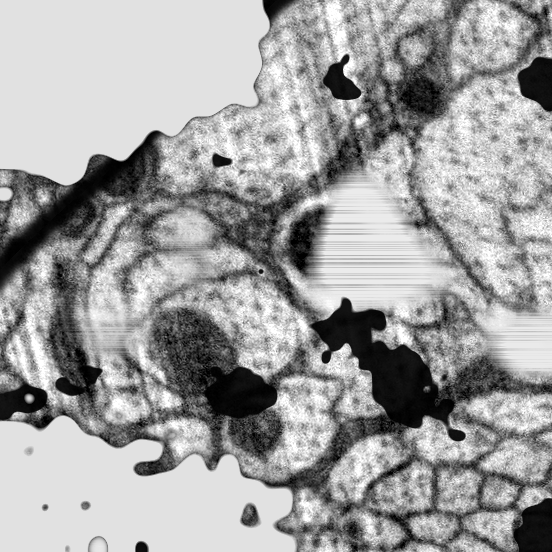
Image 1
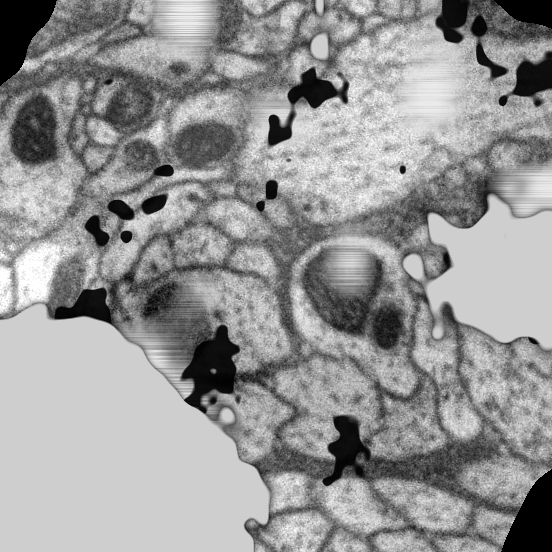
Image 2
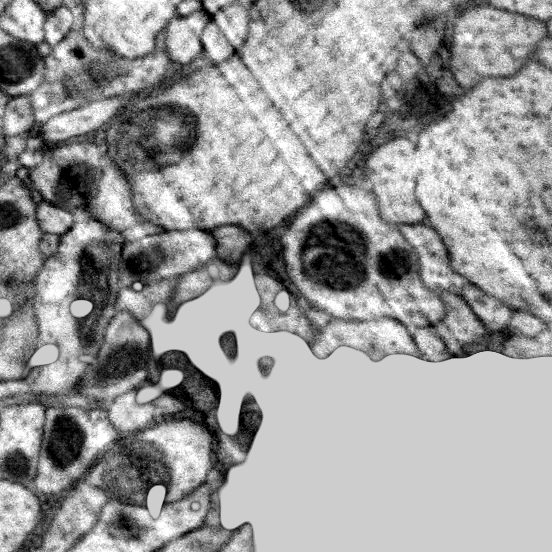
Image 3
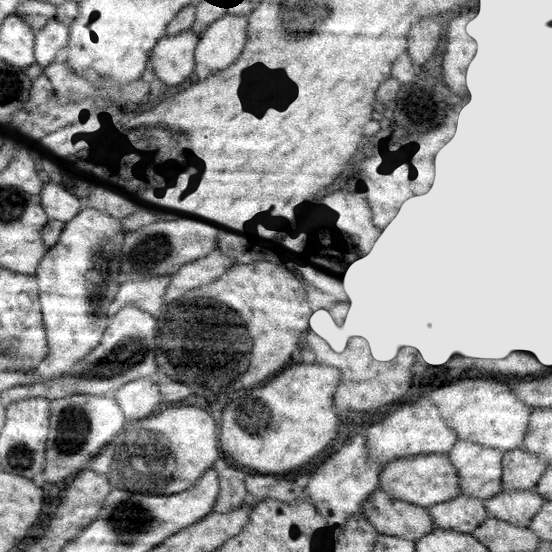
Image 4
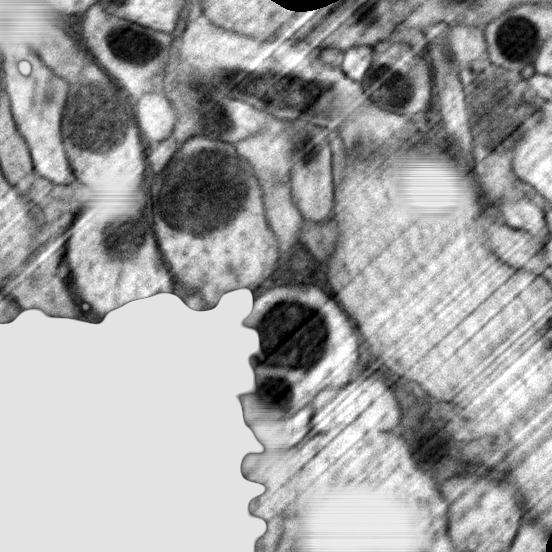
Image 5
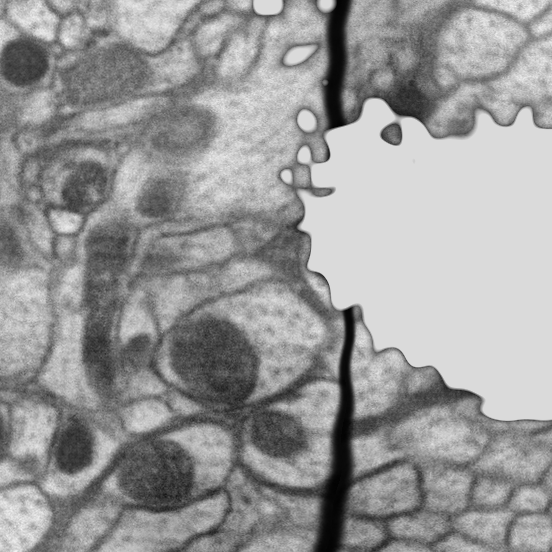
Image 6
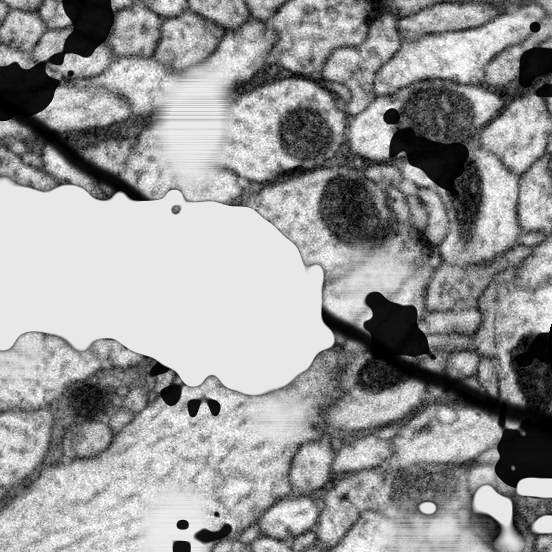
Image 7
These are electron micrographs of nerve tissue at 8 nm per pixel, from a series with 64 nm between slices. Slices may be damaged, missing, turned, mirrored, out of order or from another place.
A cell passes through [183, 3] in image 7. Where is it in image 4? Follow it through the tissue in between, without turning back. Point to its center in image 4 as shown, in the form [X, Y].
[462, 515]

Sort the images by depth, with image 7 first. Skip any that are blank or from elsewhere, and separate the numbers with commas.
7, 2, 1, 6, 5, 3, 4

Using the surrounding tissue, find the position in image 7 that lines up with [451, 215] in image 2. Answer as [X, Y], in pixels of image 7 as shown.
[131, 368]

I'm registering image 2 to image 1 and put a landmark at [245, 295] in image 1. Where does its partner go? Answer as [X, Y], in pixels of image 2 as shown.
[245, 291]

